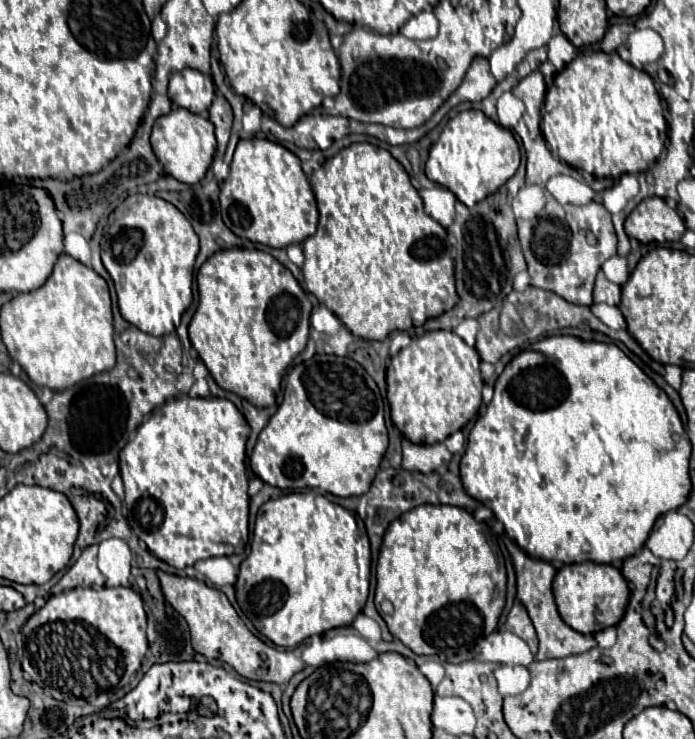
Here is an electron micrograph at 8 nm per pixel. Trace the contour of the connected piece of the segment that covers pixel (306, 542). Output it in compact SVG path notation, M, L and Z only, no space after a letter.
M314 490L292 492L276 500L268 500L258 512L260 516L256 518L250 554L240 564L236 582L238 606L252 620L256 630L276 646L292 648L314 634L350 626L362 612L370 590L372 552L362 518Z

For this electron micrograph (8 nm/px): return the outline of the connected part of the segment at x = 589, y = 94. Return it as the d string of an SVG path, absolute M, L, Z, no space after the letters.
M578 54L546 92L542 134L556 158L596 178L644 172L664 150L668 124L654 80L614 54Z

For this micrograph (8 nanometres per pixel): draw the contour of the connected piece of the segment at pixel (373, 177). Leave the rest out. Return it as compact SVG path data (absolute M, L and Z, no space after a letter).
M368 142L352 144L348 148L342 148L334 158L326 160L310 176L310 184L312 184L316 202L318 202L320 222L318 222L316 234L302 242L302 250L304 250L304 258L306 258L304 266L302 266L302 274L304 274L304 280L306 280L306 290L312 292L326 308L330 308L354 336L360 336L364 340L386 340L390 332L408 330L410 326L422 326L428 318L440 316L442 312L450 310L458 302L458 294L456 294L456 288L454 288L454 262L448 258L448 252L446 252L446 230L436 220L432 220L430 216L424 214L422 198L416 192L416 188L412 186L408 172L402 168L402 164L398 160L392 158L392 154L388 150L376 148Z

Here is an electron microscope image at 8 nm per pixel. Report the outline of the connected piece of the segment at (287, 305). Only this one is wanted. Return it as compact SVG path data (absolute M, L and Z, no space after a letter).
M230 248L214 252L202 264L196 282L200 302L188 332L200 360L206 364L220 388L236 392L240 398L256 404L258 408L272 406L276 402L276 392L280 390L284 370L304 350L308 342L312 304L306 292L300 288L300 284L286 266L282 266L268 252L256 248Z

